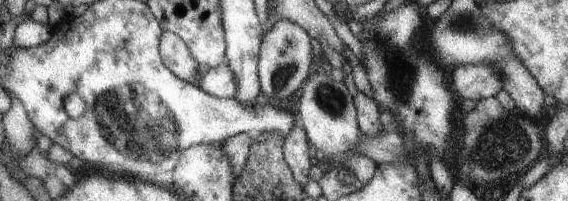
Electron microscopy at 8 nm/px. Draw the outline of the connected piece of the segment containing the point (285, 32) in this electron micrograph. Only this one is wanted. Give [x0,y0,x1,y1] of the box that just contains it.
[258,19,312,103]

